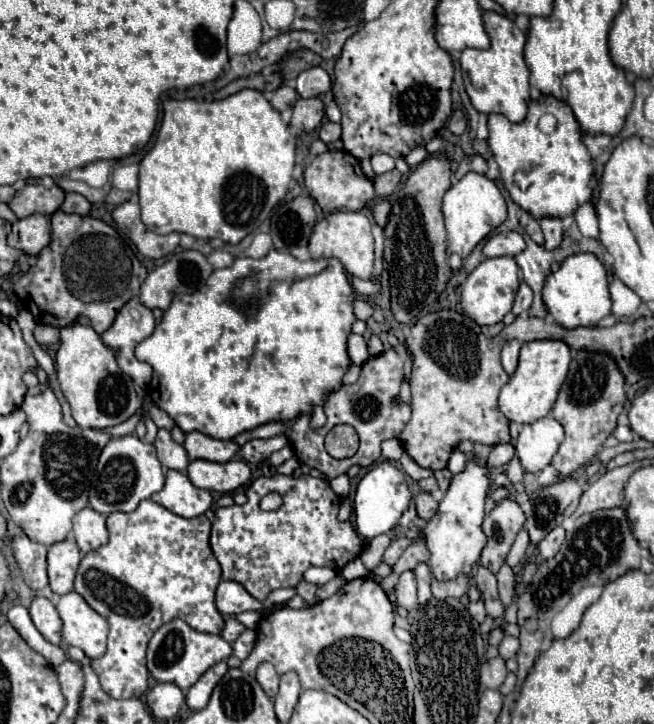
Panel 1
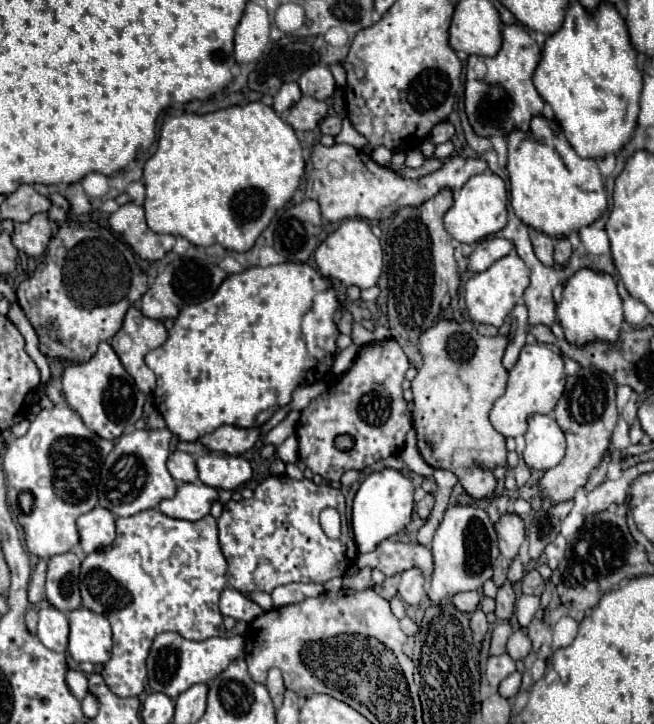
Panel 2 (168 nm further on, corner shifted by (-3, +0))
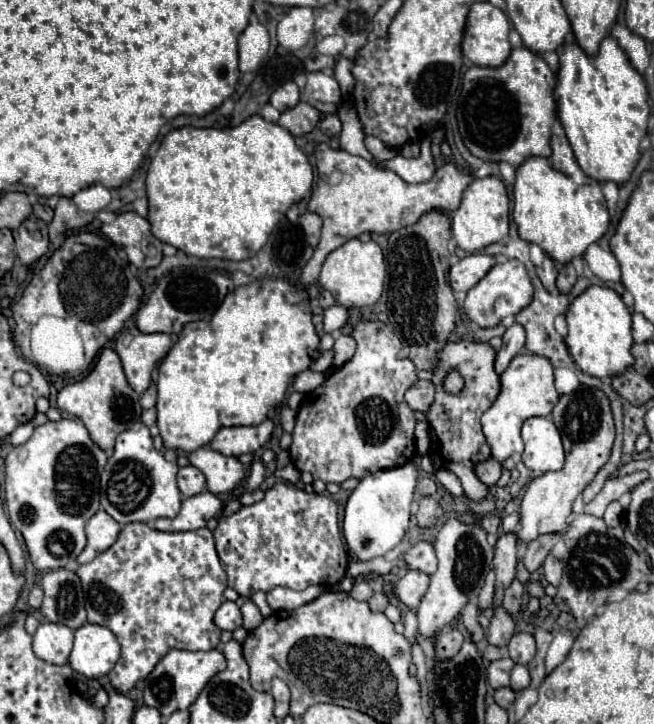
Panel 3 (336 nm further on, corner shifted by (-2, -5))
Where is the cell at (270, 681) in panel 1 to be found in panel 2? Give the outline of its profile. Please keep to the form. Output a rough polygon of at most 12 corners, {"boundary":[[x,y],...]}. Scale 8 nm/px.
{"boundary":[[278,668],[268,672],[266,688],[274,706],[282,706],[286,688]]}

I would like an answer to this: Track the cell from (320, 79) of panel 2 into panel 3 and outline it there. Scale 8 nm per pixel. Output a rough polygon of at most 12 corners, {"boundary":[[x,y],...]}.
{"boundary":[[307,75],[301,99],[327,115],[341,91],[333,77]]}

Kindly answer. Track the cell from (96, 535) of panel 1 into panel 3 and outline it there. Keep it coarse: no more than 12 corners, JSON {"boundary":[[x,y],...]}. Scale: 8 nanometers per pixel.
{"boundary":[[103,509],[85,525],[87,547],[79,563],[109,549],[121,525]]}

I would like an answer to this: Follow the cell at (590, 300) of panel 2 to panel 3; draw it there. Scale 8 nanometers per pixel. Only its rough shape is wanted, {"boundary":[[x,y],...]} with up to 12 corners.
{"boundary":[[591,285],[567,309],[565,343],[583,373],[633,365],[631,313]]}

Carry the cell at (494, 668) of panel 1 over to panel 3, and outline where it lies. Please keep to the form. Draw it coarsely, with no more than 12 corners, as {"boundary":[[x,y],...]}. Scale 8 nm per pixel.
{"boundary":[[497,659],[487,669],[493,689],[507,687],[513,661]]}

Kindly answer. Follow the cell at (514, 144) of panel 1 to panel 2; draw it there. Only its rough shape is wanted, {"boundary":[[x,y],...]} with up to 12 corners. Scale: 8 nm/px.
{"boundary":[[536,116],[508,138],[510,204],[552,238],[608,208],[602,174]]}

